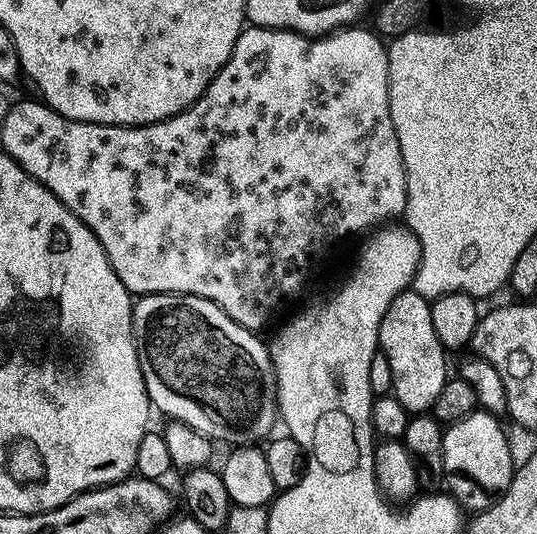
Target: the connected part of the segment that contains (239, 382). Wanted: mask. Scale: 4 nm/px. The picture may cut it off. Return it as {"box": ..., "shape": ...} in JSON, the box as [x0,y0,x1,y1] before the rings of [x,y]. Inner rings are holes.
{"box":[133,295,277,444],"shape":[[[142,295],[133,304],[133,340],[150,404],[169,415],[165,417],[170,420],[195,429],[218,444],[260,444],[277,423],[277,378],[268,346],[260,339],[256,332],[243,329],[227,317],[219,305],[198,295]]]}

